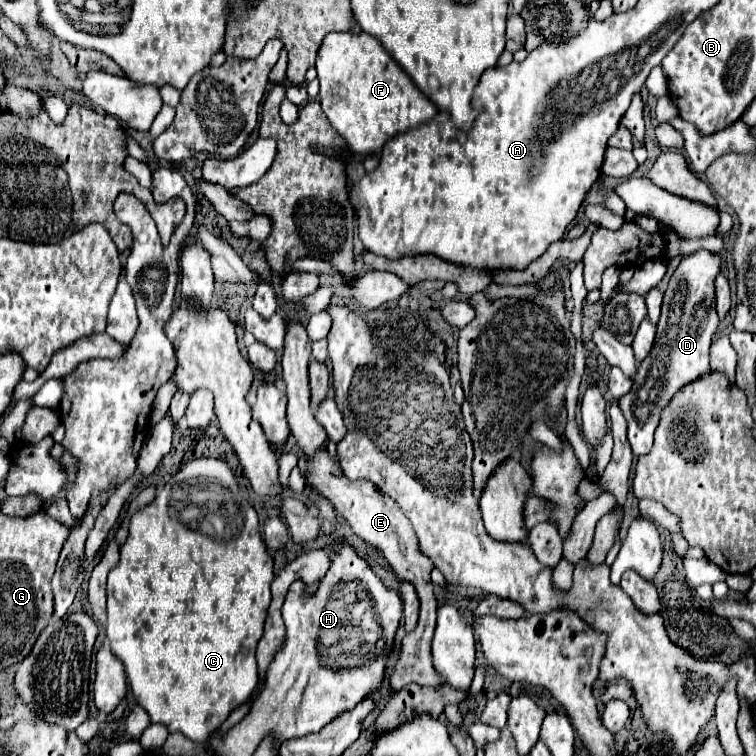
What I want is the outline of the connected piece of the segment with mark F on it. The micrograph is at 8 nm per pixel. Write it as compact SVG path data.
M329 33L317 51L317 79L321 85L319 103L331 127L345 139L353 155L373 155L399 133L411 131L423 123L429 123L437 107L415 87L415 83L405 75L403 69L387 55L381 43L367 33Z

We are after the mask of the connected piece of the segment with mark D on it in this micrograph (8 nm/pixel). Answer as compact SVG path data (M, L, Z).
M697 249L695 253L681 259L667 283L653 349L647 359L639 363L631 391L619 399L621 411L629 423L627 437L637 457L649 453L655 427L659 425L659 415L673 399L675 391L709 373L709 345L719 325L715 311L715 275L719 275L721 263L723 261L717 253Z

